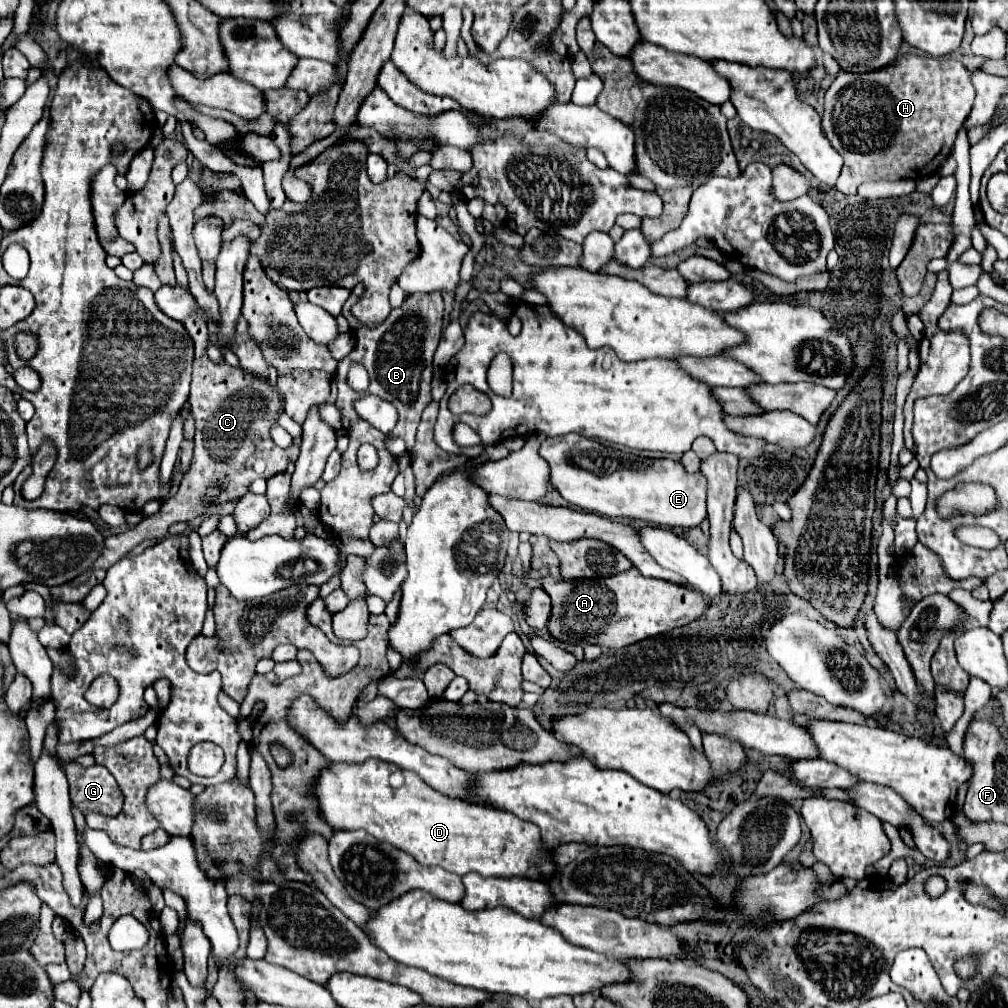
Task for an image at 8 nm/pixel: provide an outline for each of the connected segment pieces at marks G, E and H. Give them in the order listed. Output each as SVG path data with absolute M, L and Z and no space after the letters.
M75 760L63 762L59 766L67 774L71 788L71 802L81 812L99 812L107 816L117 816L123 806L123 794L117 780L105 766L83 768Z
M565 434L557 438L543 440L539 454L551 466L551 484L559 490L559 494L569 502L583 510L609 516L609 518L635 518L653 522L669 528L695 528L707 518L707 478L701 472L689 474L679 460L671 458L643 458L623 450L615 450L603 446L591 438L583 438L581 434Z
M903 52L897 56L897 62L873 72L855 74L841 70L825 94L823 112L823 132L845 160L841 180L837 180L837 190L843 194L857 194L857 186L865 180L901 180L933 174L939 168L939 162L949 156L957 130L971 112L973 98L975 88L969 70L965 70L959 60L951 58Z

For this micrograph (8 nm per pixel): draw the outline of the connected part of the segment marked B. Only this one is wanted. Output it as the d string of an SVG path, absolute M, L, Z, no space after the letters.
M355 286L341 312L357 338L357 350L353 350L347 356L347 362L361 360L367 366L371 376L371 386L367 394L375 394L383 400L389 400L399 412L399 420L395 426L397 432L409 432L409 436L415 436L421 412L431 402L431 378L433 378L431 360L443 328L441 292L409 294L403 300L403 304L399 308L393 308L391 314L385 318L385 322L377 326L363 326L357 318L353 318L351 306L361 298L361 294L363 286Z

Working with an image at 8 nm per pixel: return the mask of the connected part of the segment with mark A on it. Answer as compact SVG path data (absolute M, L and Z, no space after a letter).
M633 566L627 572L605 580L575 580L557 582L551 576L543 580L543 588L553 600L549 632L559 640L591 642L611 650L625 648L643 638L685 626L697 620L711 604L707 596L691 586L673 584L659 578L645 578Z

